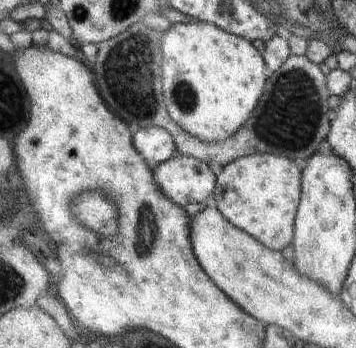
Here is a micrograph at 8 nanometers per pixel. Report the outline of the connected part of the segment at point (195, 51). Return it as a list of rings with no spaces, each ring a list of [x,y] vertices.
[[[177,23],[162,34],[164,49],[164,95],[167,108],[174,122],[179,123],[186,131],[193,133],[204,141],[226,141],[238,129],[245,127],[246,121],[257,109],[268,83],[264,77],[266,64],[259,51],[251,41],[237,35],[226,33],[215,23]]]

